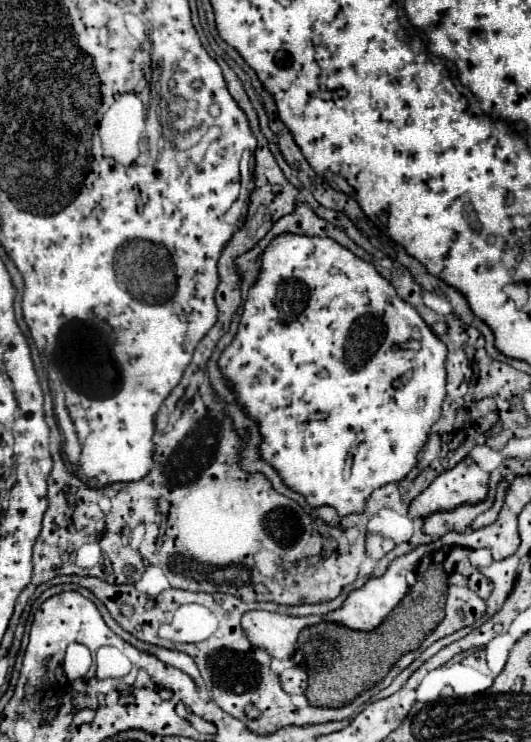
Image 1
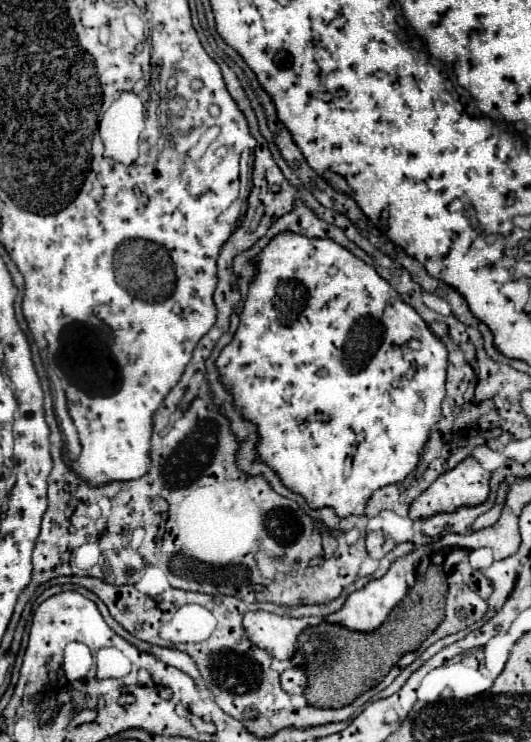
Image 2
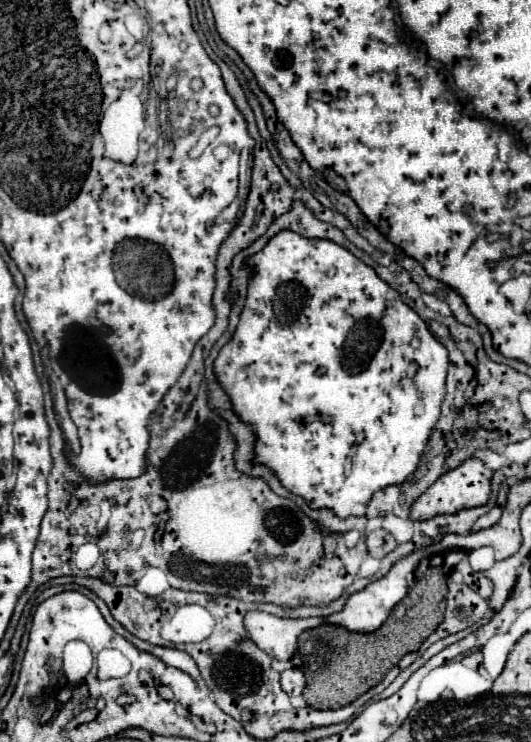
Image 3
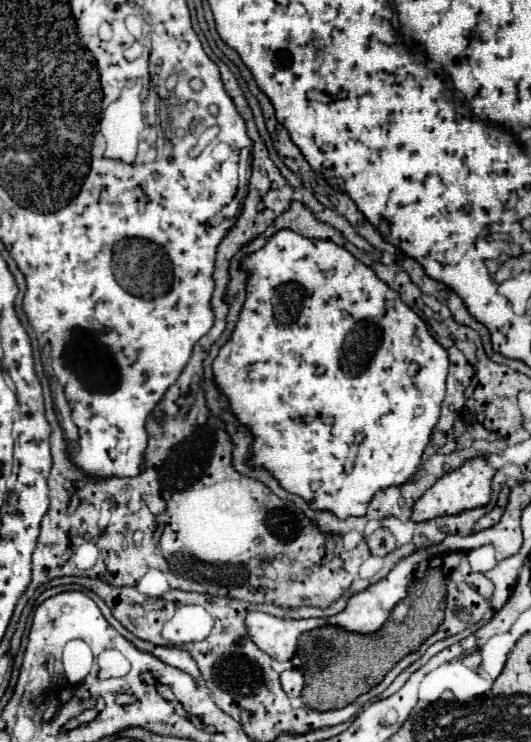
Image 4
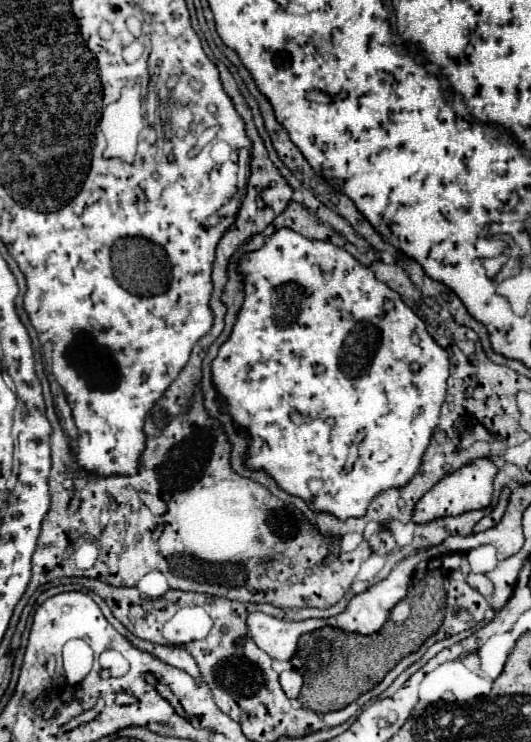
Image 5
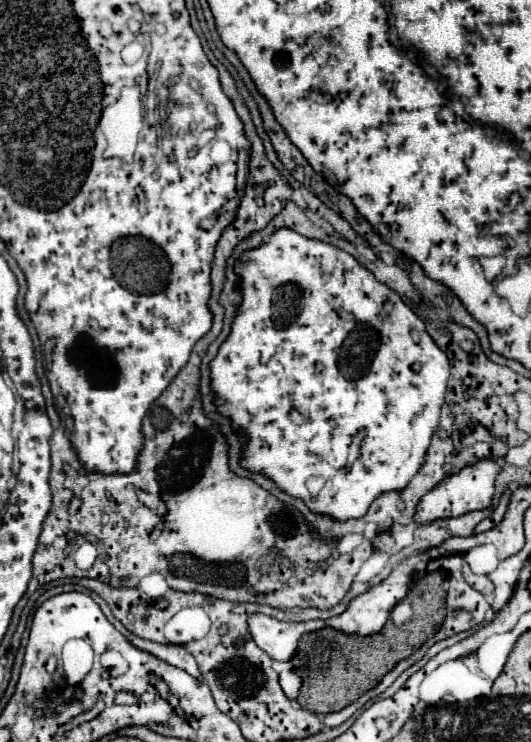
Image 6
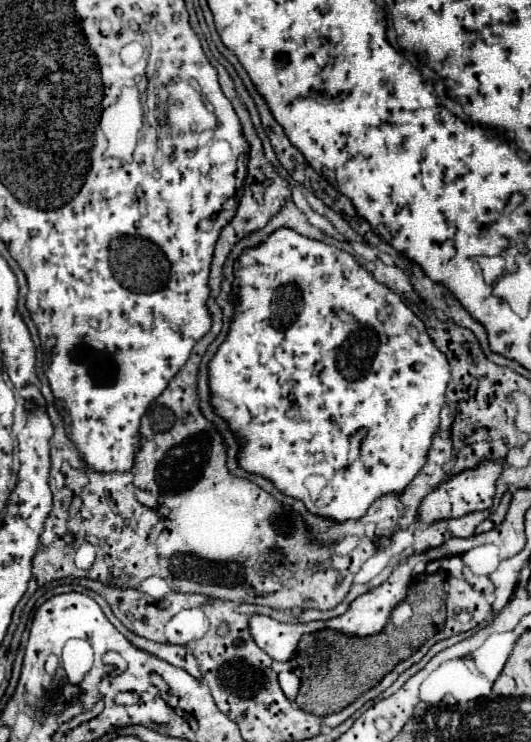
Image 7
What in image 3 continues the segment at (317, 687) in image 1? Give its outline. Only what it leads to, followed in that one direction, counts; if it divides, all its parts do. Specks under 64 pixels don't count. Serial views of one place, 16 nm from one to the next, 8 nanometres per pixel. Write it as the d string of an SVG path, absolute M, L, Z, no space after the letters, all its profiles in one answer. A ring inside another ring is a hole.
M430 570L430 574L424 574L402 600L406 614L402 618L390 614L390 618L376 632L350 632L334 624L320 624L302 632L298 638L298 652L304 660L304 698L308 706L320 710L342 708L378 684L404 654L418 650L420 644L438 628L438 624L444 620L444 602L446 576L444 572Z

